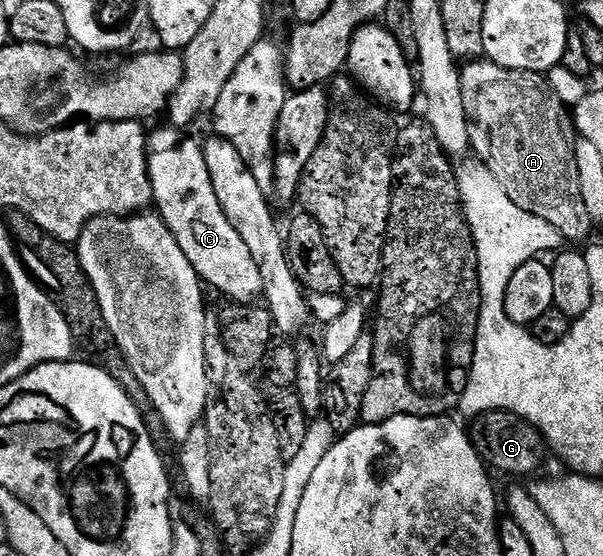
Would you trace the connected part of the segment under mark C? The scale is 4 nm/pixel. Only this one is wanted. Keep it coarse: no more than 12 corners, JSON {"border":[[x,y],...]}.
{"border":[[147,138],[156,212],[199,277],[234,303],[263,296],[206,150]]}

